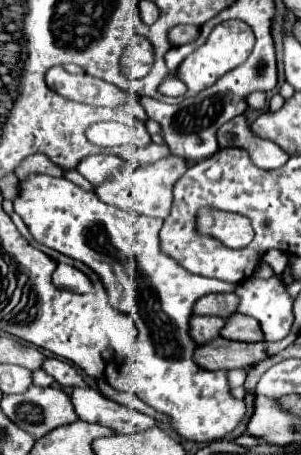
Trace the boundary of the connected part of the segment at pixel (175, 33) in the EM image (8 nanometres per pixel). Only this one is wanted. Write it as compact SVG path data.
M175 26L169 32L169 42L171 42L171 46L183 46L183 44L193 42L197 38L197 34L199 34L197 26Z

